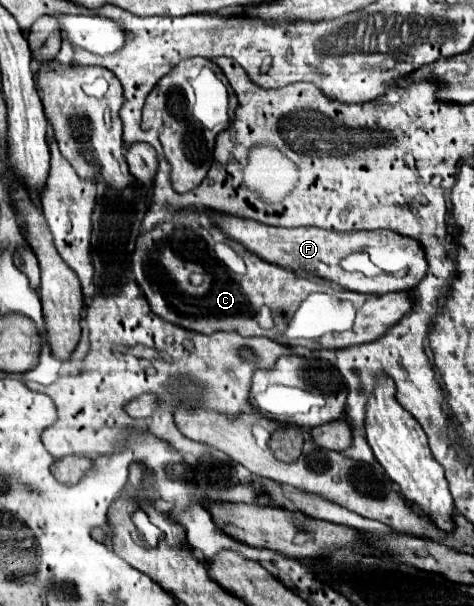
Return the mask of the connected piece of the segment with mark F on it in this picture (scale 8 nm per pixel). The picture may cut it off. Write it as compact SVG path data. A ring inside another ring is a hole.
M209 212L209 218L217 222L217 226L231 236L233 240L241 242L249 252L257 254L259 258L273 262L283 268L291 270L303 270L307 274L313 274L317 278L329 280L333 284L339 284L345 290L361 292L361 294L387 294L387 292L407 292L413 286L421 282L421 276L427 272L427 262L421 246L417 240L399 236L389 230L377 230L377 232L331 232L331 230L321 230L321 228L275 228L275 226L265 226L253 220L221 214L221 212ZM353 252L367 252L371 262L389 272L387 276L373 276L367 278L363 274L353 274L341 268L341 260ZM399 270L407 270L405 276L395 278L393 274Z

